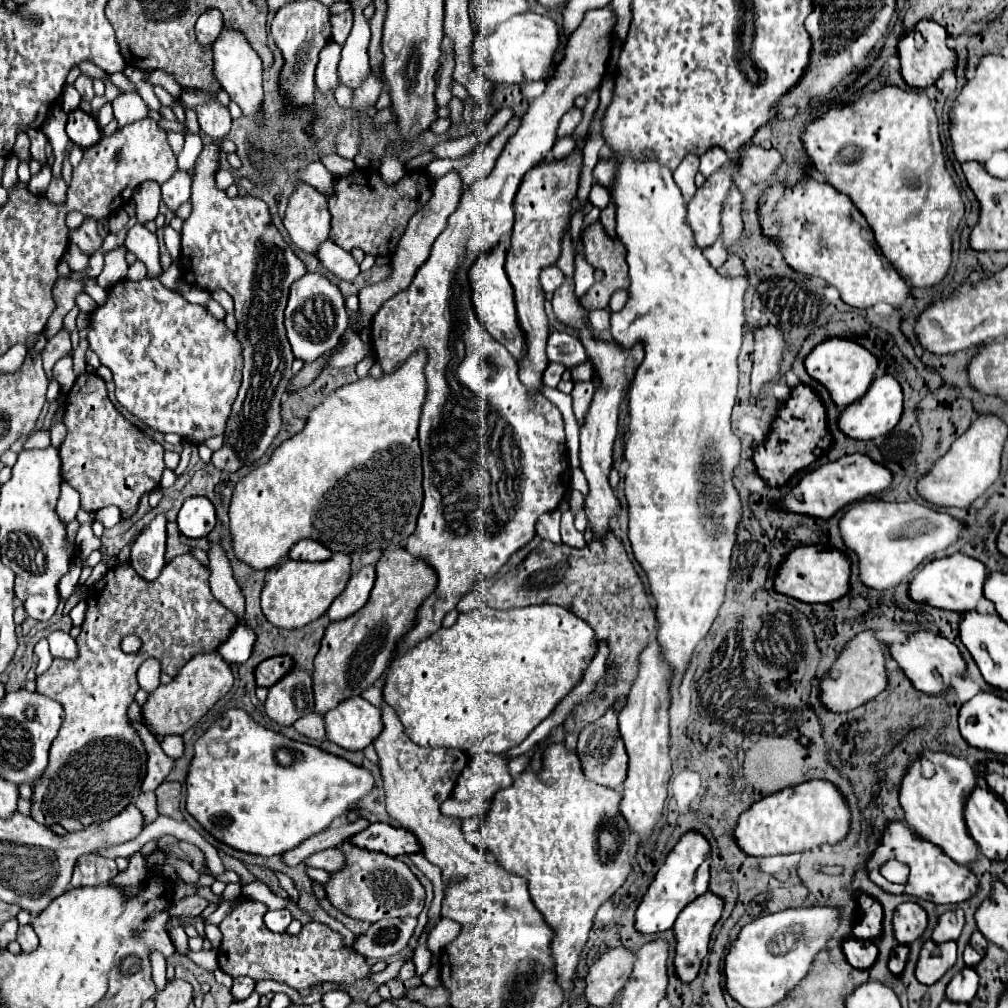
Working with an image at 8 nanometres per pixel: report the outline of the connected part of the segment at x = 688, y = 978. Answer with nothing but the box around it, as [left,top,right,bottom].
[674,892,724,982]

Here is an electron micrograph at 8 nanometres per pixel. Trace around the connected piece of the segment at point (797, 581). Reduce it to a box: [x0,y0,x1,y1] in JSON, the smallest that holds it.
[774,546,850,604]

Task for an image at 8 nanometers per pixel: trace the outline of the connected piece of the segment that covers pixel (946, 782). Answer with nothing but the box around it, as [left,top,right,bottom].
[898,750,980,866]

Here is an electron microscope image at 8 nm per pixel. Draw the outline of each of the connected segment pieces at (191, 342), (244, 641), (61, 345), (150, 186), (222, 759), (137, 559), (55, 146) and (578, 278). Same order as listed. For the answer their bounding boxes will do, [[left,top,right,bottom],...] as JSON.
[[88,278,242,444],[218,624,254,664],[42,328,72,380],[132,182,162,224],[186,708,374,858],[130,514,166,582],[42,104,70,176],[574,242,594,298]]

